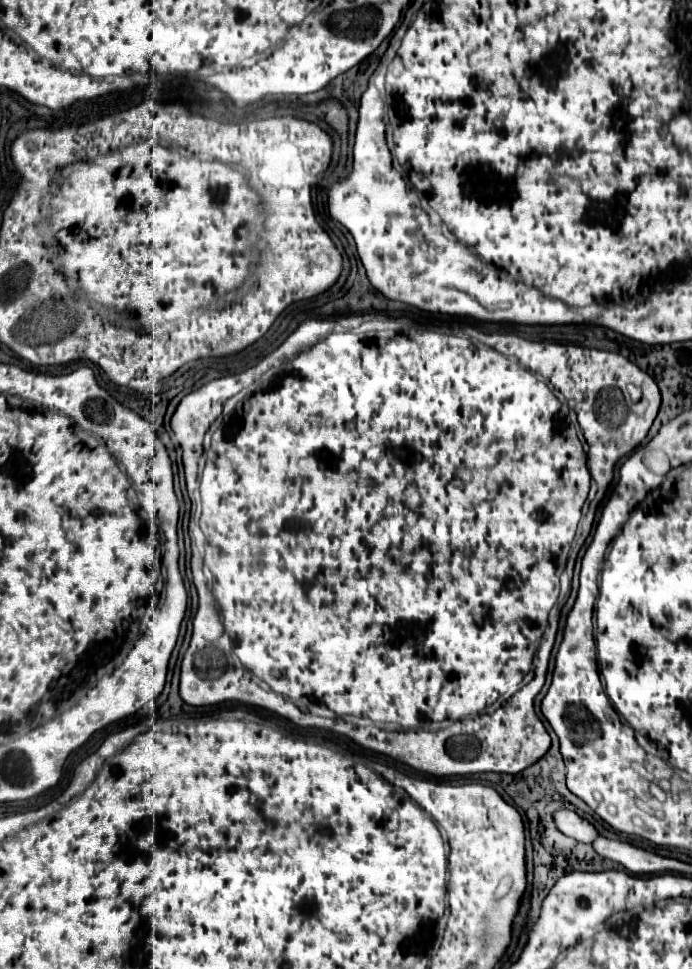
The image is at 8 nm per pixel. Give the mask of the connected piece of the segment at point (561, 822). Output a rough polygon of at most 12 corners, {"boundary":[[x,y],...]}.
{"boundary":[[570,809],[552,813],[564,835],[592,843],[596,829]]}

